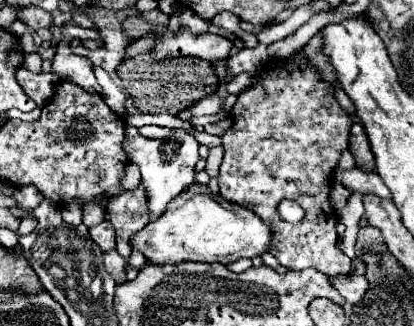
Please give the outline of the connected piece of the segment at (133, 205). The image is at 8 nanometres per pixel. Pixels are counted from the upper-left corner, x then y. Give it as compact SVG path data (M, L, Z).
M139 185L133 191L125 191L117 197L111 197L107 203L107 219L113 223L117 233L117 251L127 261L131 255L129 237L149 223L145 189Z

